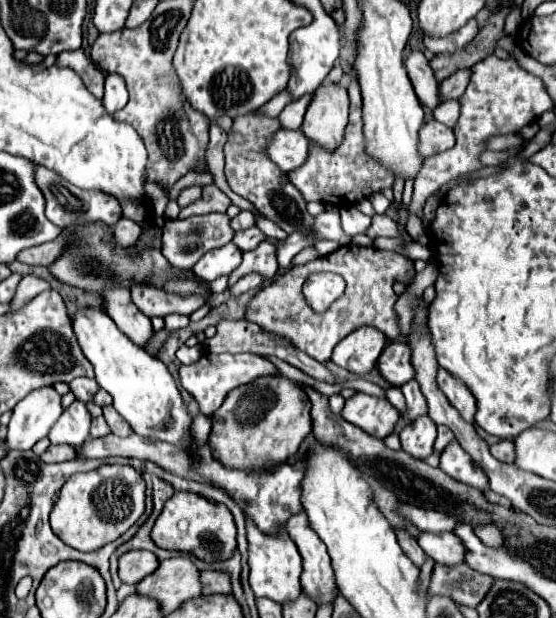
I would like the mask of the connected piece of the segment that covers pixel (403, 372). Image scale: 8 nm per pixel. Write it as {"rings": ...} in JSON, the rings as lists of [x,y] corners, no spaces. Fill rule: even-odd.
{"rings":[[[389,342],[377,360],[377,368],[393,386],[403,386],[403,382],[413,380],[415,368],[411,364],[411,348],[407,342]]]}

